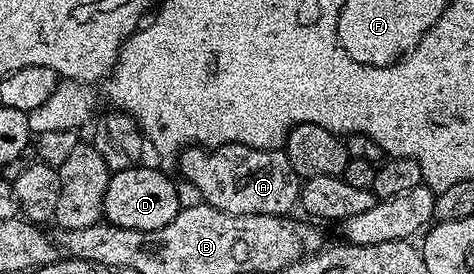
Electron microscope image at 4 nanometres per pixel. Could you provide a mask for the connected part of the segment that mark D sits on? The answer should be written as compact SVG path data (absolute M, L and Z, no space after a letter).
M137 165L130 169L111 172L104 198L103 218L114 227L135 231L160 231L179 213L182 206L180 195L168 175L152 167Z

